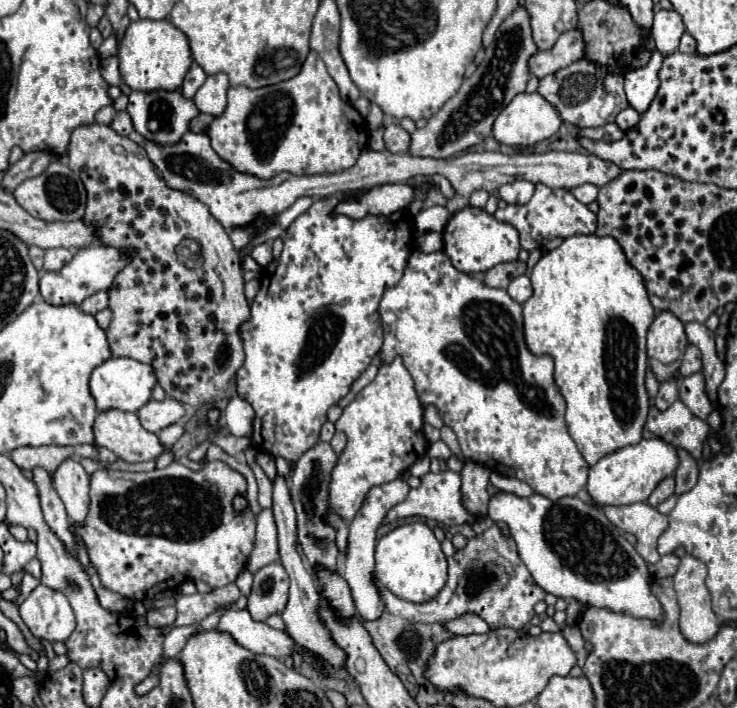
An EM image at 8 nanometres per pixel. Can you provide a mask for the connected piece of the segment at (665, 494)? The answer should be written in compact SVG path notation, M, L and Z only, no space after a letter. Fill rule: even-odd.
M666 477L664 481L660 481L660 483L658 483L658 487L656 487L656 489L654 489L654 493L650 495L648 503L650 503L652 507L656 507L656 505L658 505L658 503L662 503L664 499L668 499L672 493L674 493L674 477Z

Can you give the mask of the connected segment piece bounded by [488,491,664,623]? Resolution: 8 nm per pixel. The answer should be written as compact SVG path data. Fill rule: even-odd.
M498 491L490 499L488 515L496 523L506 523L510 527L510 533L518 545L520 559L528 567L536 585L542 587L546 593L562 599L576 599L584 607L600 607L614 613L628 613L630 617L650 619L654 623L660 623L664 619L664 609L650 591L650 571L646 561L638 555L634 545L626 537L622 537L624 533L616 529L608 521L608 517L604 517L602 509L594 507L592 503L586 503L580 497L562 497L558 501L550 501L538 493L522 499L512 493Z

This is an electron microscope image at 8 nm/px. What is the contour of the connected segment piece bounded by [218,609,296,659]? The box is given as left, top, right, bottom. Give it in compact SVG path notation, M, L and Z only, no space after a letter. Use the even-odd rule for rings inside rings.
M246 609L226 611L220 617L218 629L230 633L236 639L236 643L240 643L252 653L264 653L276 659L286 659L294 655L296 641L292 641L292 637L286 631L276 631L266 623L252 621Z

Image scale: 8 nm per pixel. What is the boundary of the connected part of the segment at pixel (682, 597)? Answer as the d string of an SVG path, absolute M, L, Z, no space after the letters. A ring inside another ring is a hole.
M684 555L674 575L674 589L680 605L680 631L692 643L704 643L712 639L718 633L718 623L720 623L710 607L710 591L706 589L704 579L706 579L706 565L692 555Z

